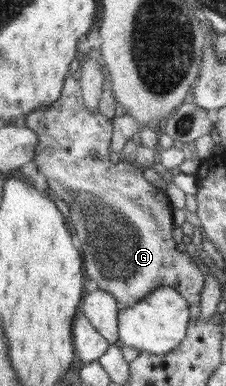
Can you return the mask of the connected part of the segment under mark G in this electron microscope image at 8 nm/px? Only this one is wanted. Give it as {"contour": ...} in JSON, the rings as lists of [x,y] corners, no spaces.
{"contour":[[[77,75],[65,77],[61,97],[55,103],[30,112],[22,121],[39,137],[34,156],[38,175],[32,185],[45,196],[52,194],[53,202],[61,200],[61,204],[69,207],[69,212],[65,212],[69,216],[67,227],[73,228],[73,244],[81,251],[86,279],[94,280],[99,289],[111,293],[124,307],[135,304],[158,286],[170,286],[181,293],[189,306],[200,306],[206,275],[187,252],[176,249],[172,237],[173,205],[163,189],[153,187],[143,177],[143,168],[129,159],[117,164],[109,159],[112,121],[87,109]]]}

